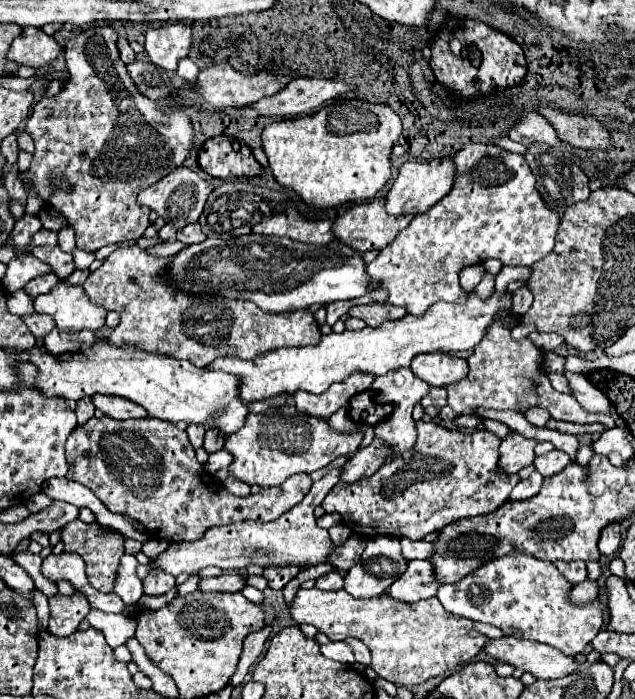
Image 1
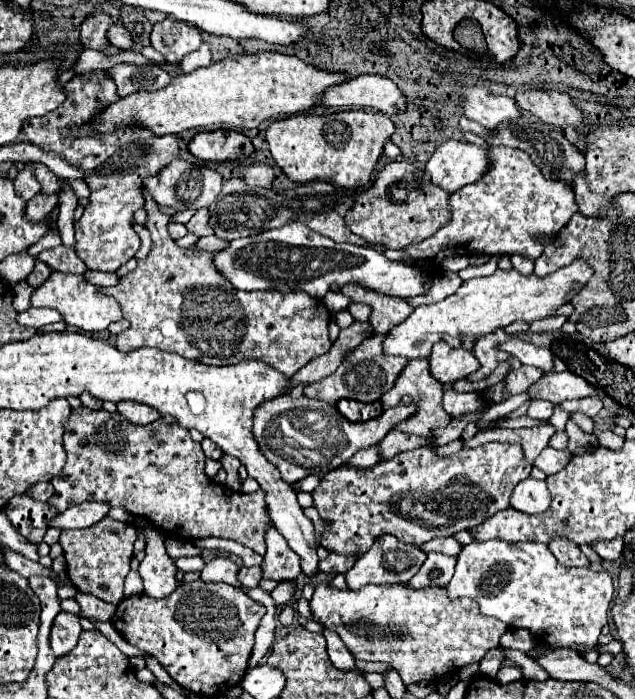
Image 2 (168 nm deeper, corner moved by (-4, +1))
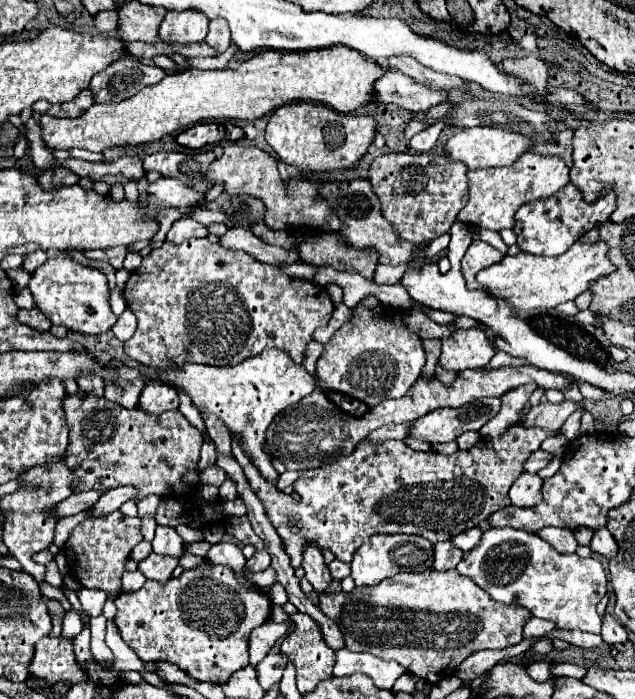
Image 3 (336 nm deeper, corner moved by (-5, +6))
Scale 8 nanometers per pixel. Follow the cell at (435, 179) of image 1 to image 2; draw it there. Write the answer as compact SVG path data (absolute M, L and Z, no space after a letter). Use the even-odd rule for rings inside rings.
M447 140L433 152L425 170L437 186L447 192L455 192L487 174L491 168L487 150L487 146Z

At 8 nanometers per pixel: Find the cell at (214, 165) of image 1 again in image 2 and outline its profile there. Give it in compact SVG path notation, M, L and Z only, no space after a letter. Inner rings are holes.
M213 130L213 132L199 132L189 142L189 152L201 160L235 160L253 154L251 140L235 130Z

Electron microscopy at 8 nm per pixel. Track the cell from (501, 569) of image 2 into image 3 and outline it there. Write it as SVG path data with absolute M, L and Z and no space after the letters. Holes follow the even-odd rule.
M502 527L488 529L480 543L462 555L456 571L464 577L470 577L492 597L492 601L502 605L520 605L528 609L532 617L552 621L556 629L600 633L602 621L596 613L596 605L608 591L608 579L602 563L594 557L582 559L576 553L562 555L538 535Z

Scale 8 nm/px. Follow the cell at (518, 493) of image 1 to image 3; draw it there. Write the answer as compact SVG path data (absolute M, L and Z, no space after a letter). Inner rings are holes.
M522 473L512 489L510 489L510 499L514 507L534 507L542 501L542 479L534 473Z

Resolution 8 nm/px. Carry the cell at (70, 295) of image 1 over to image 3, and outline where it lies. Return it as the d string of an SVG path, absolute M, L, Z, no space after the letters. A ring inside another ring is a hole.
M64 251L52 253L48 261L32 273L28 289L32 291L36 307L42 309L46 317L50 317L54 325L64 325L70 331L100 335L118 321L110 309L110 289L104 273L72 261Z

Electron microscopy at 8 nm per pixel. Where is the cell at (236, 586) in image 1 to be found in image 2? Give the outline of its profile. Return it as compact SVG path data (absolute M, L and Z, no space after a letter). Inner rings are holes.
M253 566L253 568L241 568L239 570L239 580L243 582L243 586L247 586L247 588L255 588L257 584L259 584L259 580L263 578L263 568L261 566Z

